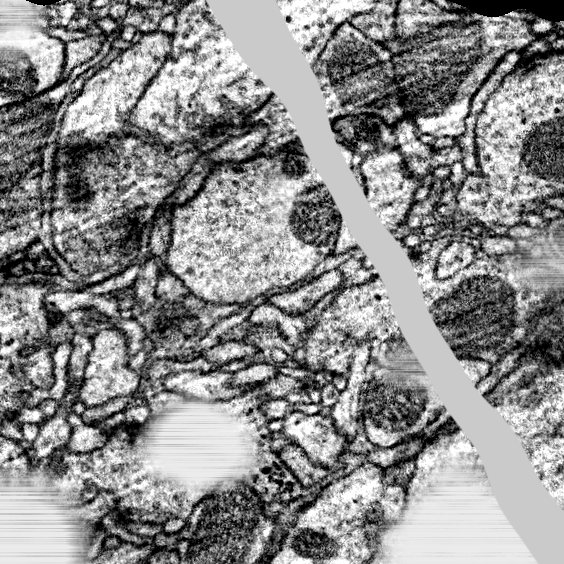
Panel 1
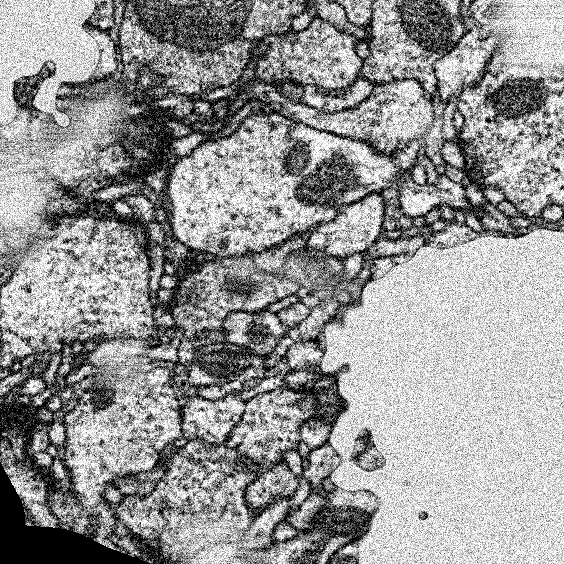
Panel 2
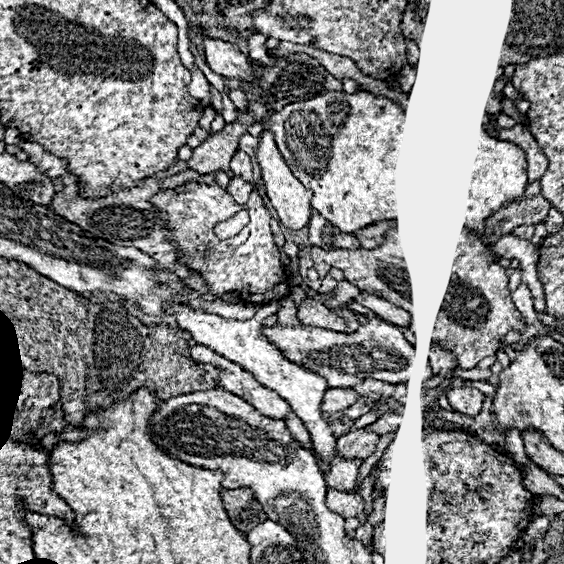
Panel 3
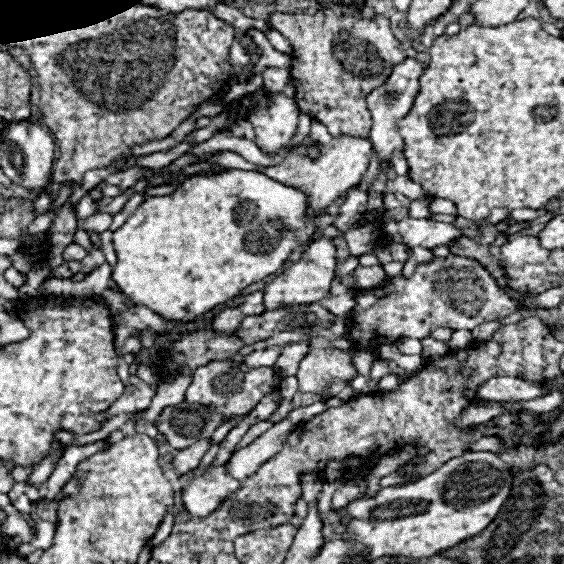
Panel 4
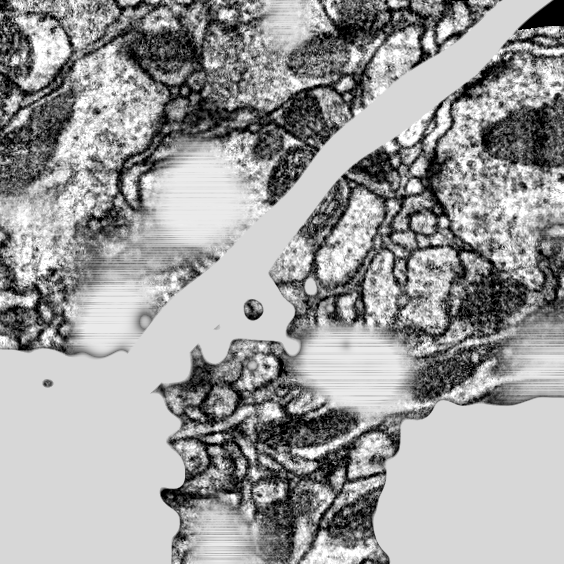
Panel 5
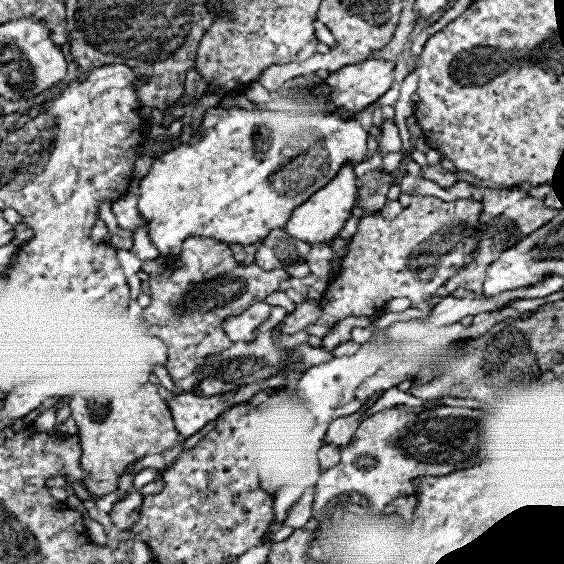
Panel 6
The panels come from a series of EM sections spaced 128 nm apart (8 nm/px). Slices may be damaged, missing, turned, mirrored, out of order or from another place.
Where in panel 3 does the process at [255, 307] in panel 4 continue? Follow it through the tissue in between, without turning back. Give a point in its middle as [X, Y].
[369, 237]

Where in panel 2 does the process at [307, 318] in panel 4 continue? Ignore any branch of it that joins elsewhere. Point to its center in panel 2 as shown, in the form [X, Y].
[314, 270]

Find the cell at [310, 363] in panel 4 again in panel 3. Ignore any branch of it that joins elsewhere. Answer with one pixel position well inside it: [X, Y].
[249, 261]

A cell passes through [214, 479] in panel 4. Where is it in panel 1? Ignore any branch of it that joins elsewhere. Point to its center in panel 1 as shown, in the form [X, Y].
[155, 482]

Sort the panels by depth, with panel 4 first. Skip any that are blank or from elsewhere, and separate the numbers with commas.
4, 2, 6, 3, 5, 1

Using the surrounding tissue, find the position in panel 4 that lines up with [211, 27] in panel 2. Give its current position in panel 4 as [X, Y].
[139, 89]

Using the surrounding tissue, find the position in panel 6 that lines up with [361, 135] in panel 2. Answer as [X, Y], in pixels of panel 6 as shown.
[320, 123]

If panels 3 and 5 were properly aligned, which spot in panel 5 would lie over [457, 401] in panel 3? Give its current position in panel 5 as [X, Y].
[195, 459]

